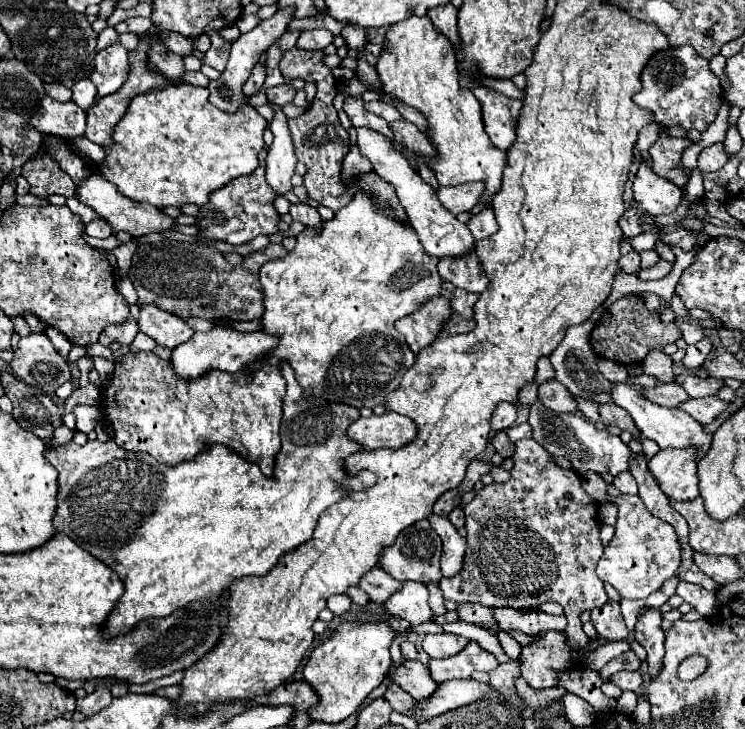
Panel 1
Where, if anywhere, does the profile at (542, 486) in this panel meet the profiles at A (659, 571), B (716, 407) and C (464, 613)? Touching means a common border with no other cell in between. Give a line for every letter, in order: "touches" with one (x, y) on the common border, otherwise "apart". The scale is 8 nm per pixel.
A: touches (596, 566)
B: apart
C: touches (474, 602)

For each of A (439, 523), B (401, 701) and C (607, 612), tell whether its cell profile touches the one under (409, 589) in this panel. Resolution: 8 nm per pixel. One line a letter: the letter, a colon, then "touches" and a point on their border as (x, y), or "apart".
A: apart
B: apart
C: apart

